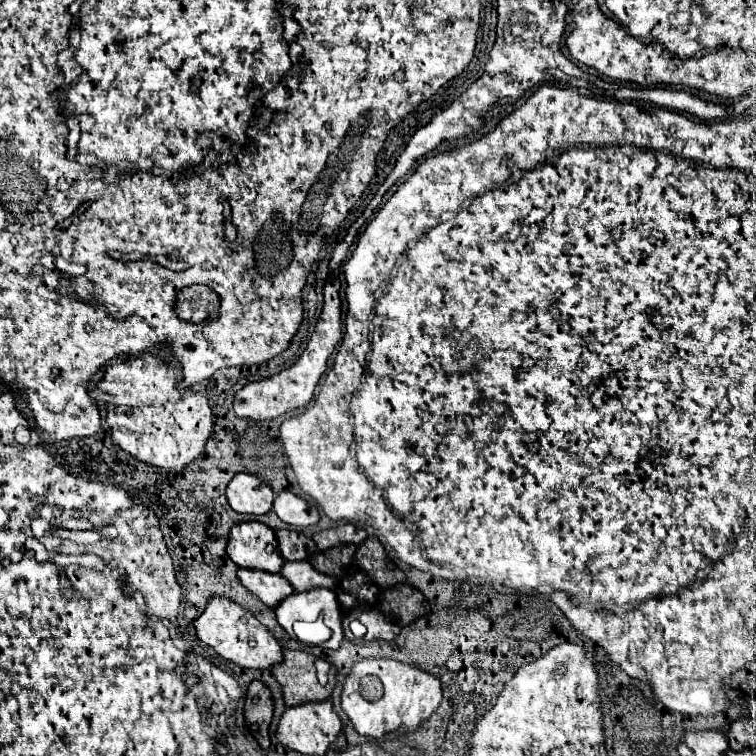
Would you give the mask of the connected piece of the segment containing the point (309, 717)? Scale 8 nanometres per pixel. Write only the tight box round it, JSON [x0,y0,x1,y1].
[277,699,343,755]

